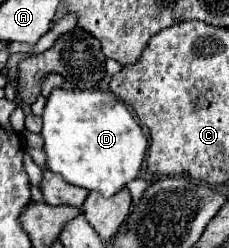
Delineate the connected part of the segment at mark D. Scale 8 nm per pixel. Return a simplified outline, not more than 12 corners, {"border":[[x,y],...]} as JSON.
{"border":[[53,89],[47,169],[115,195],[147,137],[113,93]]}

